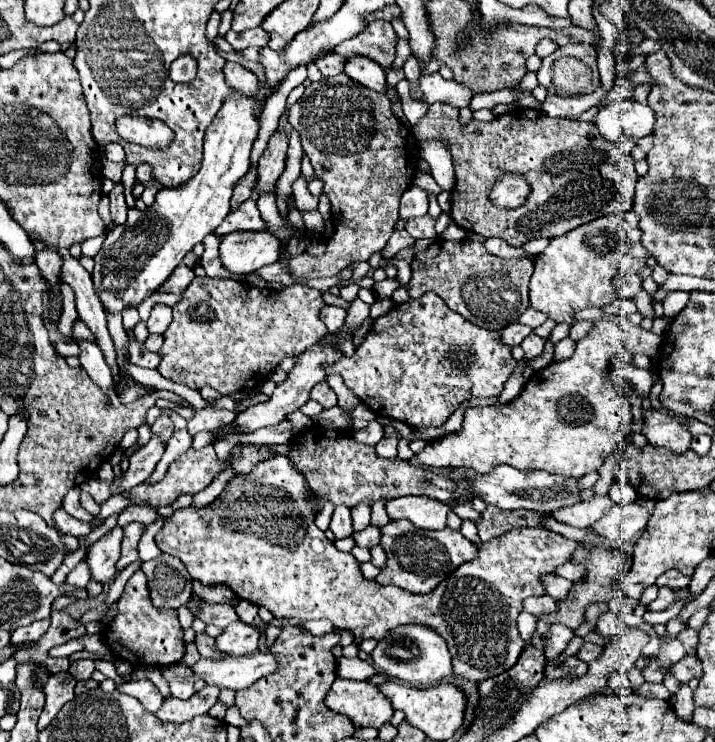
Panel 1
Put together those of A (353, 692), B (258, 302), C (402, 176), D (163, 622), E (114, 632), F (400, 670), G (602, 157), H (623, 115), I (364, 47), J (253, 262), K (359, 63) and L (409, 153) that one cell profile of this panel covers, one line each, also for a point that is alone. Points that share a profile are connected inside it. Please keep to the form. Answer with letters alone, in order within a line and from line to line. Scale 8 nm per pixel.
A
B
C L
D E
F
G
H
I
J
K

